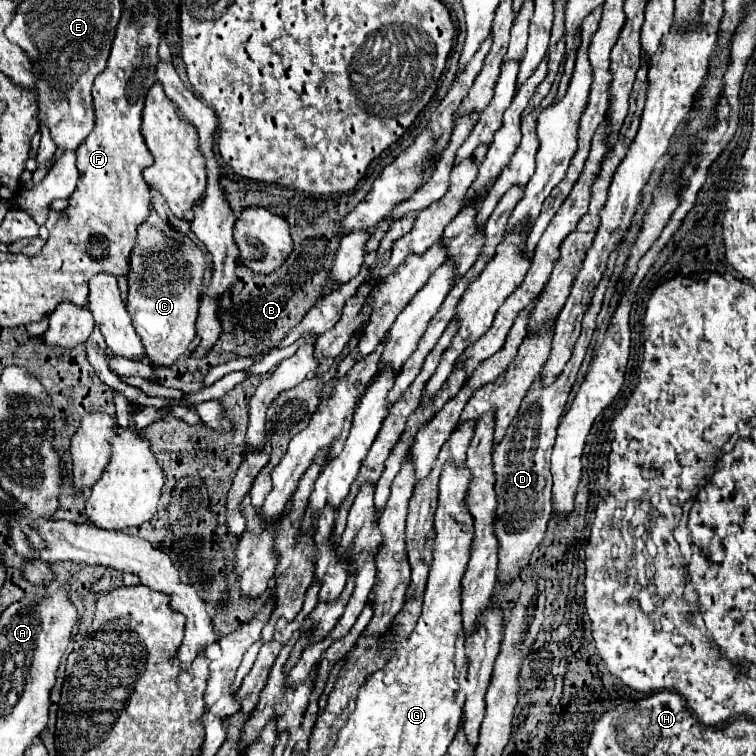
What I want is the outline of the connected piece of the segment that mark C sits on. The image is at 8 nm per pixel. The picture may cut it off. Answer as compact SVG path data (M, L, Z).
M150 208L148 220L138 228L136 248L132 248L130 272L126 278L128 312L142 338L146 356L154 366L170 366L176 358L190 352L190 344L196 336L196 308L200 306L206 268L206 254L184 232L172 228Z

